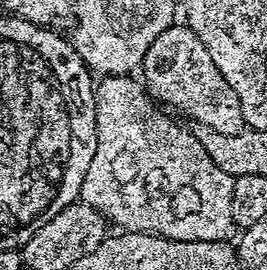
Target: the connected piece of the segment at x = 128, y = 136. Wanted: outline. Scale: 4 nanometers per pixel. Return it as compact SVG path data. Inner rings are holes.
M120 78L99 81L100 89L94 99L96 138L92 160L80 187L83 199L88 199L106 219L119 221L124 232L137 232L142 228L147 235L163 236L166 240L227 241L228 231L234 228L230 214L233 177L214 166L199 139L167 140L154 125L147 124L124 82Z

